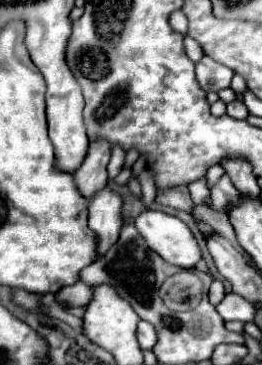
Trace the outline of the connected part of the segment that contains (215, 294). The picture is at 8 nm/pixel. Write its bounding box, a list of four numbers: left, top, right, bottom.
[208,280,226,306]

